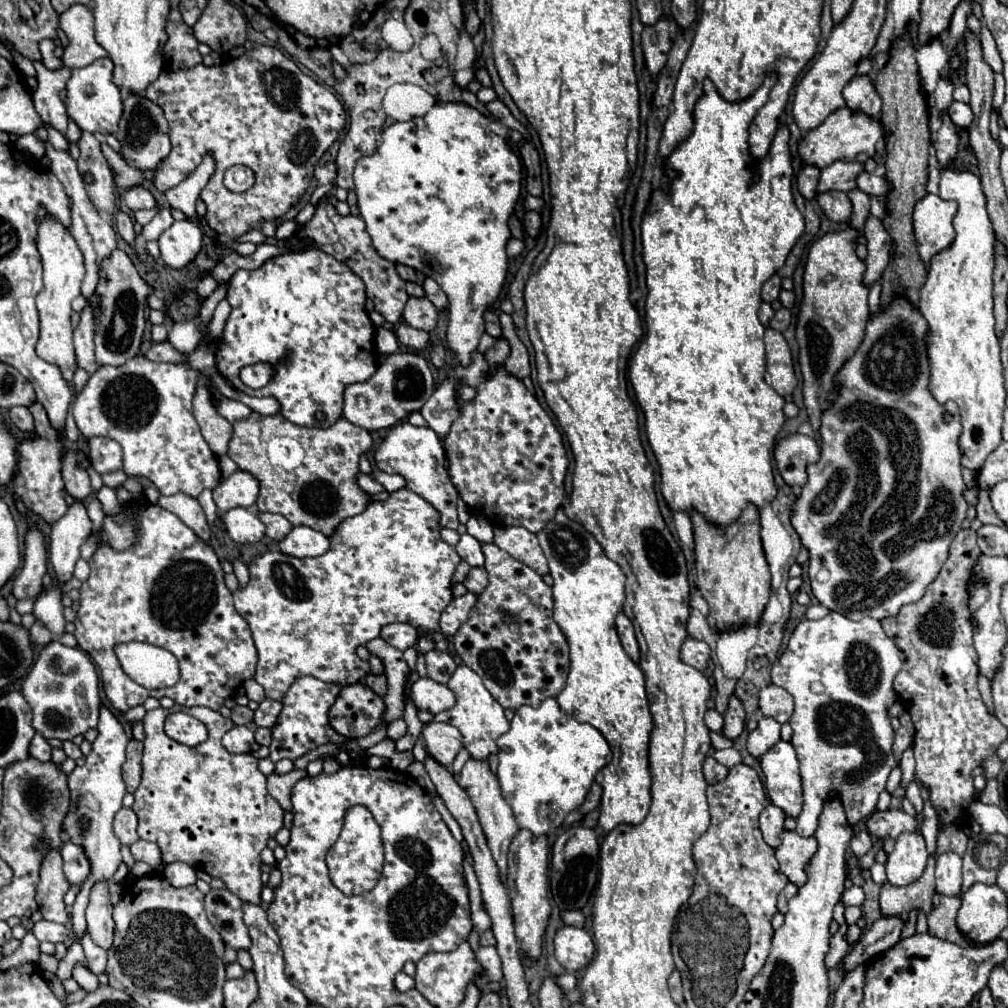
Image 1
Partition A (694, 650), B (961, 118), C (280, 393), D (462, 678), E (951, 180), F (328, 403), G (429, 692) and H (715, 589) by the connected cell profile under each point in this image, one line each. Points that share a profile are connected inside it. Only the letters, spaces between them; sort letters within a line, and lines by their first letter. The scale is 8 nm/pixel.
A
B
C F
D
E
G
H

